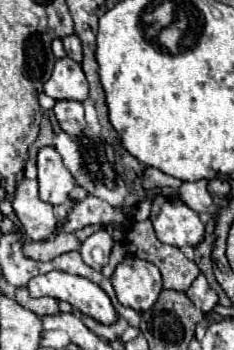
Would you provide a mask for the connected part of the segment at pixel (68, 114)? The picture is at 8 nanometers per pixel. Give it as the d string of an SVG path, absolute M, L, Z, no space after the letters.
M59 100L53 108L55 118L61 126L63 132L67 132L69 136L79 136L79 132L85 130L85 112L83 112L83 104L75 102L75 100Z

